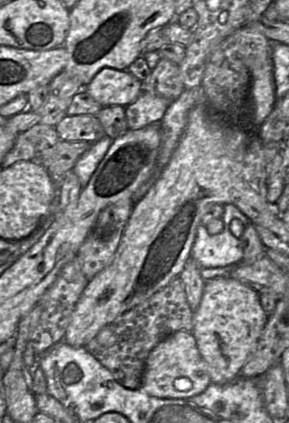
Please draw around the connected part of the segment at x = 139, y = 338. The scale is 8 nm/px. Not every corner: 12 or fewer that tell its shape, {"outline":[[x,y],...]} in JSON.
{"outline":[[176,277],[85,348],[138,390],[149,353],[193,312]]}

